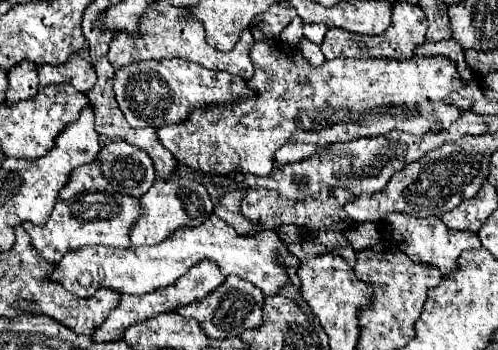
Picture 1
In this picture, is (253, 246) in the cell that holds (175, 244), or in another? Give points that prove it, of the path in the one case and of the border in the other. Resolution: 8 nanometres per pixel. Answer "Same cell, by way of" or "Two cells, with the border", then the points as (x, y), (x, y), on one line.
Same cell, by way of (201, 249)

